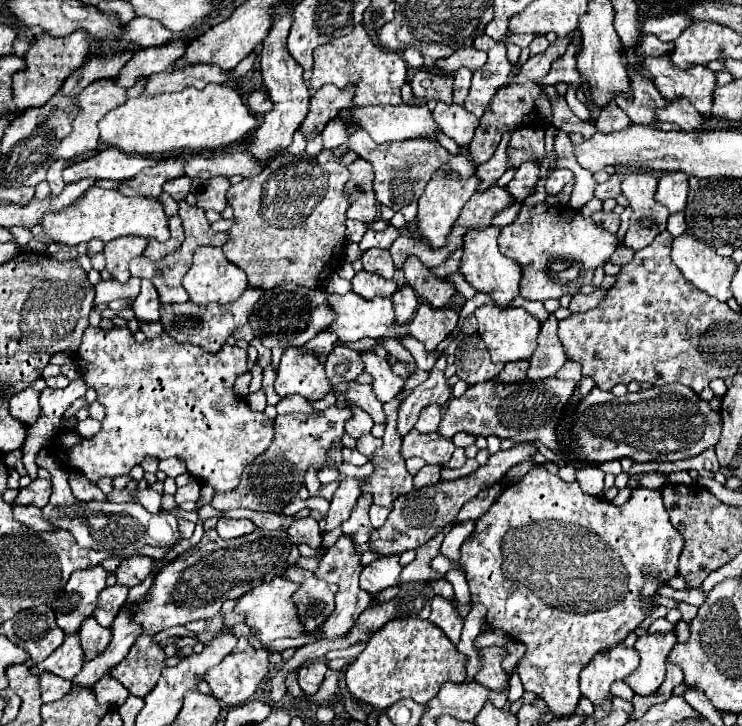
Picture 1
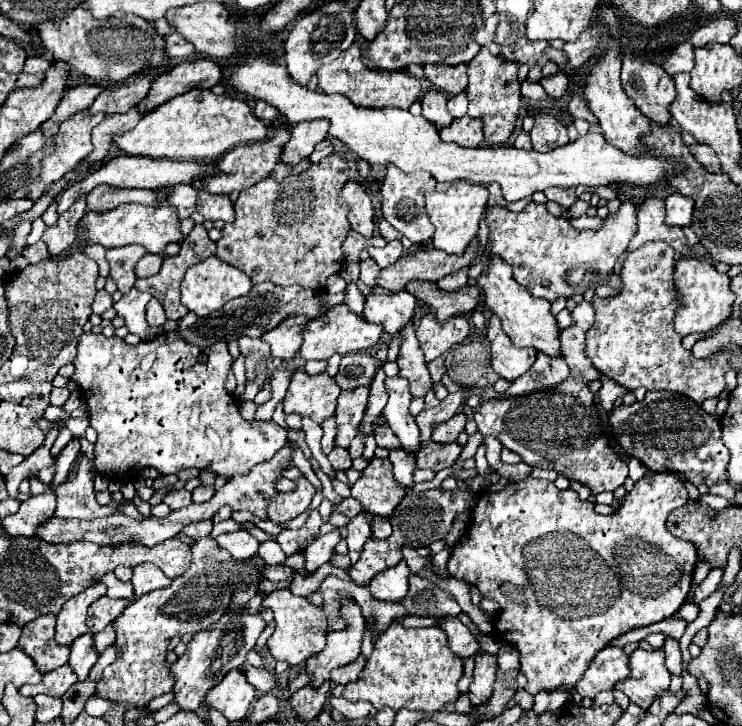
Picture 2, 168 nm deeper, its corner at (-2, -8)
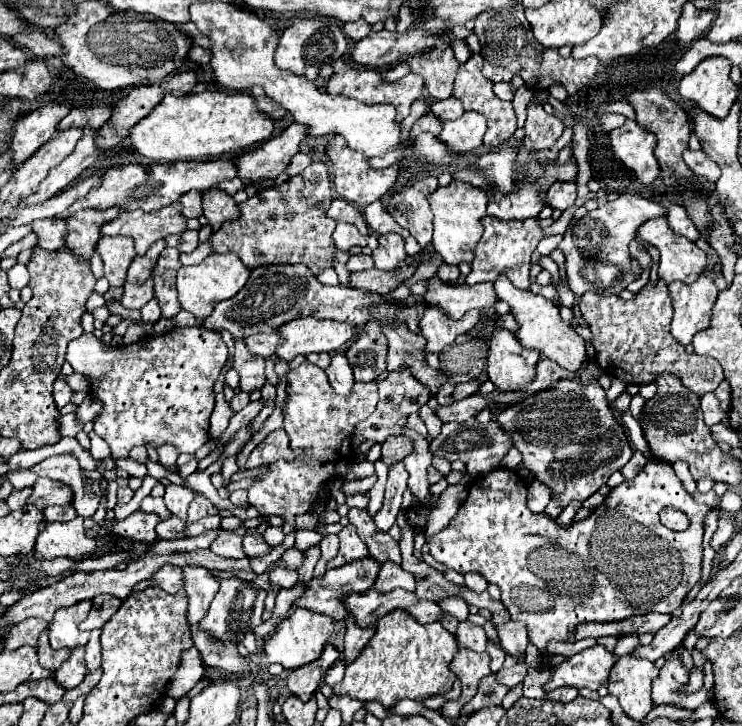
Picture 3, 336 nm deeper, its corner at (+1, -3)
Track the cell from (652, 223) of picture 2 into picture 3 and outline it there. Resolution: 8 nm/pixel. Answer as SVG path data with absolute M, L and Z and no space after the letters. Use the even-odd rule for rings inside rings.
M665 217L651 219L641 227L639 239L653 245L661 253L659 261L659 279L667 285L673 281L693 283L707 267L705 253L689 239L679 237L671 231Z

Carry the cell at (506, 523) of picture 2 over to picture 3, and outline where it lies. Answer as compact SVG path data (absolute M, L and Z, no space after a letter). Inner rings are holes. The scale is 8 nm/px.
M649 461L635 479L623 481L623 489L611 489L611 495L585 521L573 523L569 529L563 529L547 515L535 515L529 511L527 483L515 471L495 469L483 477L477 477L471 483L469 497L463 501L457 515L437 535L425 535L425 541L429 545L429 553L439 563L455 569L461 575L477 571L489 583L495 583L501 589L501 603L511 613L511 619L527 623L531 643L537 645L543 655L547 655L547 641L567 641L569 633L581 621L623 621L633 615L645 615L649 611L671 615L701 579L703 517L707 513L707 505L697 503L685 491L671 463ZM663 507L675 507L685 511L691 521L689 529L677 533L661 525L659 511ZM545 543L557 543L557 547L565 547L569 555L581 555L581 559L585 559L585 575L581 575L581 583L577 583L577 595L565 595L565 583L541 587L541 579L537 579L533 571L525 571L525 563L529 563L529 559L535 557L537 547L545 547Z

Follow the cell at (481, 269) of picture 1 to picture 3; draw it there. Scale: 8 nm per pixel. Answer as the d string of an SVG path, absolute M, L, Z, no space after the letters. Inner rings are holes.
M499 275L499 279L493 285L495 285L497 297L511 305L511 313L515 315L517 323L521 325L517 331L519 343L527 349L539 349L543 353L543 357L555 361L557 365L561 365L567 371L577 373L581 369L581 365L587 361L585 341L575 333L575 329L569 323L565 323L561 319L559 309L551 301L547 301L543 295L533 295L531 291L521 291L521 289L513 287L505 275Z

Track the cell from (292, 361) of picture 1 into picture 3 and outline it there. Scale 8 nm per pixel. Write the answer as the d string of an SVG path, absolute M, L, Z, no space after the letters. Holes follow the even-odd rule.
M301 363L295 369L289 369L287 373L287 399L283 405L283 429L289 435L289 447L291 449L303 449L303 453L299 457L295 457L293 461L285 461L279 459L271 465L267 465L267 473L259 475L257 481L247 489L249 491L249 505L255 507L259 511L259 515L279 515L283 517L283 531L285 535L289 535L295 529L295 517L309 513L313 501L319 497L319 487L325 483L331 483L333 479L345 479L347 475L347 467L355 461L353 449L351 449L351 435L353 429L359 421L367 419L377 405L377 383L355 383L353 391L349 397L341 397L337 395L329 381L327 375L321 367L313 365L313 363Z

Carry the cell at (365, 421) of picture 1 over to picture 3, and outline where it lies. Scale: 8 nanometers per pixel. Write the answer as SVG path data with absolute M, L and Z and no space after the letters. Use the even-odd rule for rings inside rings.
M345 353L333 355L331 357L331 363L325 369L325 373L327 373L329 383L335 389L335 393L345 395L345 397L351 393L351 387L353 387L355 379L353 379L353 371L349 367L349 361L347 361Z

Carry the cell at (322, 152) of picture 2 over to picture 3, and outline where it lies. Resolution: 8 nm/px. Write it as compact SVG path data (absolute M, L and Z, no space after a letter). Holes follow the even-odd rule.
M297 153L297 155L291 159L289 169L285 171L285 173L287 173L287 177L291 179L291 177L299 175L299 173L309 165L309 163L311 163L311 155L309 155L309 153Z

